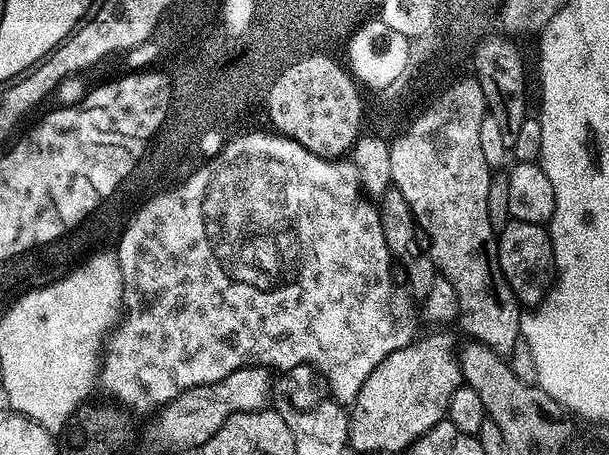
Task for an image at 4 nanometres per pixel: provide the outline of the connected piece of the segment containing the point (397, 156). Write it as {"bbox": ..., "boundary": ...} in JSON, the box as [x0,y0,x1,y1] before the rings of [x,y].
{"bbox":[392,123,523,359],"boundary":[[[457,123],[449,125],[449,139],[447,139],[447,151],[441,151],[441,167],[425,155],[415,151],[421,143],[413,135],[403,136],[402,140],[395,142],[392,151],[393,177],[392,184],[399,189],[411,206],[414,219],[422,234],[425,233],[427,250],[436,265],[438,274],[451,283],[457,293],[458,315],[456,324],[467,335],[470,340],[487,345],[497,356],[509,359],[514,353],[515,347],[521,341],[521,316],[523,314],[522,304],[514,295],[514,291],[507,285],[502,275],[502,269],[498,265],[497,233],[491,227],[489,211],[487,211],[487,194],[489,194],[489,181],[492,168],[487,165],[482,157],[480,143],[475,139],[478,135],[478,123]]]}

